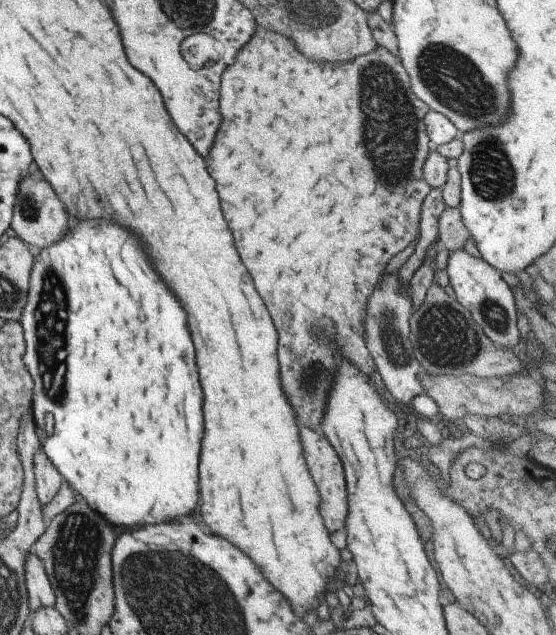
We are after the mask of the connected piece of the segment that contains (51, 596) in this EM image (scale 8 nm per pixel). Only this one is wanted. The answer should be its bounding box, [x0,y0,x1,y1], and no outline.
[25,552,56,616]

